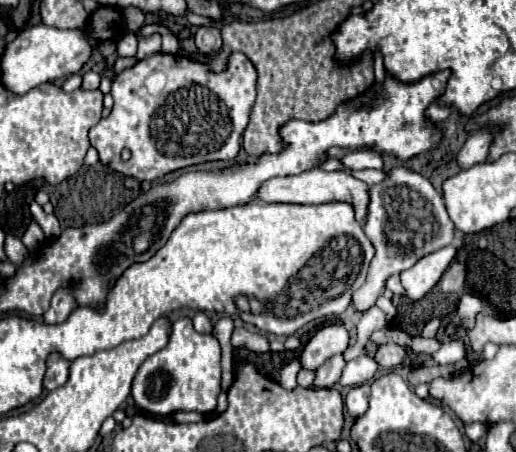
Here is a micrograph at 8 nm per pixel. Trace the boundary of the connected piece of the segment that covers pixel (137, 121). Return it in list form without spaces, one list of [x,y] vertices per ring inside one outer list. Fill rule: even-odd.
[[[160,52],[120,72],[116,82],[112,84],[112,96],[114,108],[108,118],[102,118],[90,130],[90,144],[98,150],[100,162],[110,170],[120,172],[124,176],[132,176],[136,180],[152,182],[180,168],[188,168],[210,160],[236,158],[240,150],[240,136],[248,124],[248,116],[256,100],[256,70],[252,62],[240,52],[230,56],[230,66],[222,74],[214,74],[206,64],[188,60],[184,56]],[[214,96],[218,96],[222,104],[214,104]],[[124,148],[132,152],[132,158],[128,162],[122,162],[120,158],[120,152]]]

